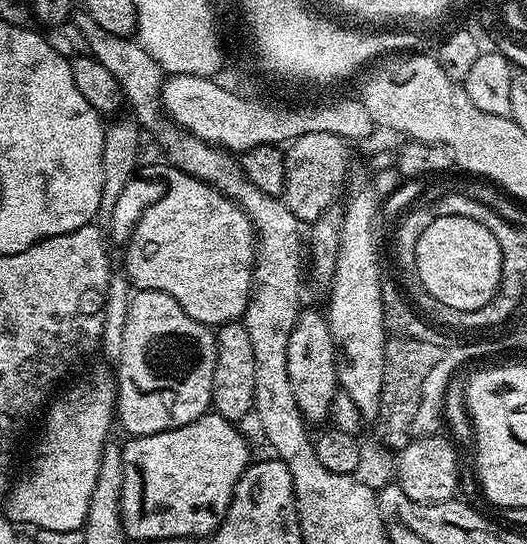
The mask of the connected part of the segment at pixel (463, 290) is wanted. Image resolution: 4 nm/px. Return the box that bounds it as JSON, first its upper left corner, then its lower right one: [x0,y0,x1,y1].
[414,214,501,312]

